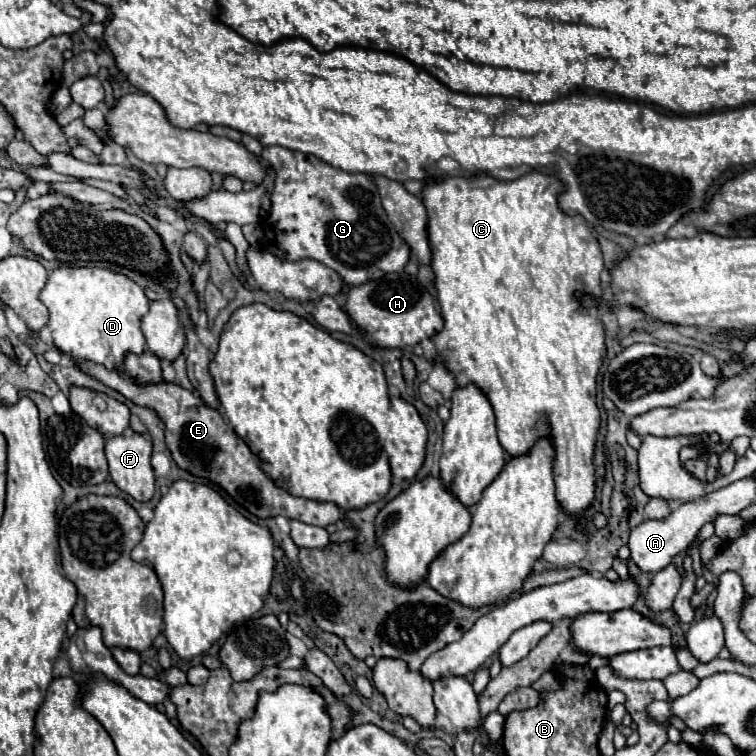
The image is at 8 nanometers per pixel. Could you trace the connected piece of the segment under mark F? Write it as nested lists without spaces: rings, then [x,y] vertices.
[[[117,435],[105,443],[111,481],[135,501],[149,501],[155,493],[151,443],[139,435]]]

